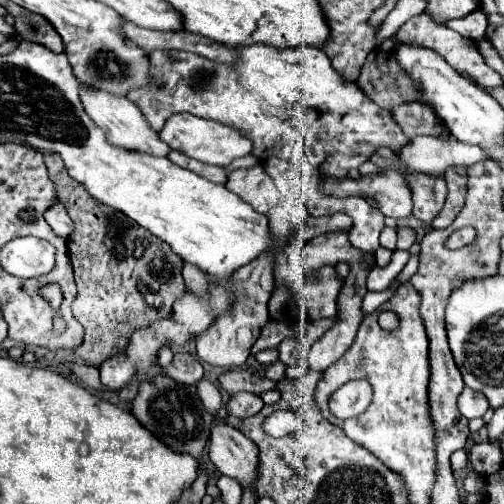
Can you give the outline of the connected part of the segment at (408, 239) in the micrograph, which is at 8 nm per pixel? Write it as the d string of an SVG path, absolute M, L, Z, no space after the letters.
M398 229L398 249L410 249L416 235L412 229Z

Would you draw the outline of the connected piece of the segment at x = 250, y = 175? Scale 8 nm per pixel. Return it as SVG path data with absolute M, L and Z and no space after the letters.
M260 165L250 169L234 169L226 175L226 189L234 191L242 201L254 207L254 211L266 215L278 203L278 191Z

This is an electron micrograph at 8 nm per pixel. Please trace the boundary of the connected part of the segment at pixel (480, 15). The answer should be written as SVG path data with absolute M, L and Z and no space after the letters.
M476 11L476 13L470 13L468 17L450 20L448 27L458 31L460 35L464 35L465 38L476 40L480 37L484 37L488 26L488 12Z

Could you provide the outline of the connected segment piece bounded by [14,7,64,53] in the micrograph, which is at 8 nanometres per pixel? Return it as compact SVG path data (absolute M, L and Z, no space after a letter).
M16 7L16 15L14 17L16 17L14 19L16 21L14 29L16 29L18 39L40 43L40 45L52 49L54 53L64 51L64 43L62 43L60 35L54 31L54 27L42 15L36 15L32 11Z

